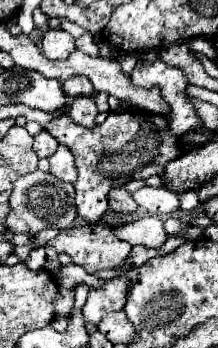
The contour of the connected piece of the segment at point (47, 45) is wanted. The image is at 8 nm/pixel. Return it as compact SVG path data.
M48 29L42 35L42 53L50 59L68 59L74 49L74 37L66 31Z

